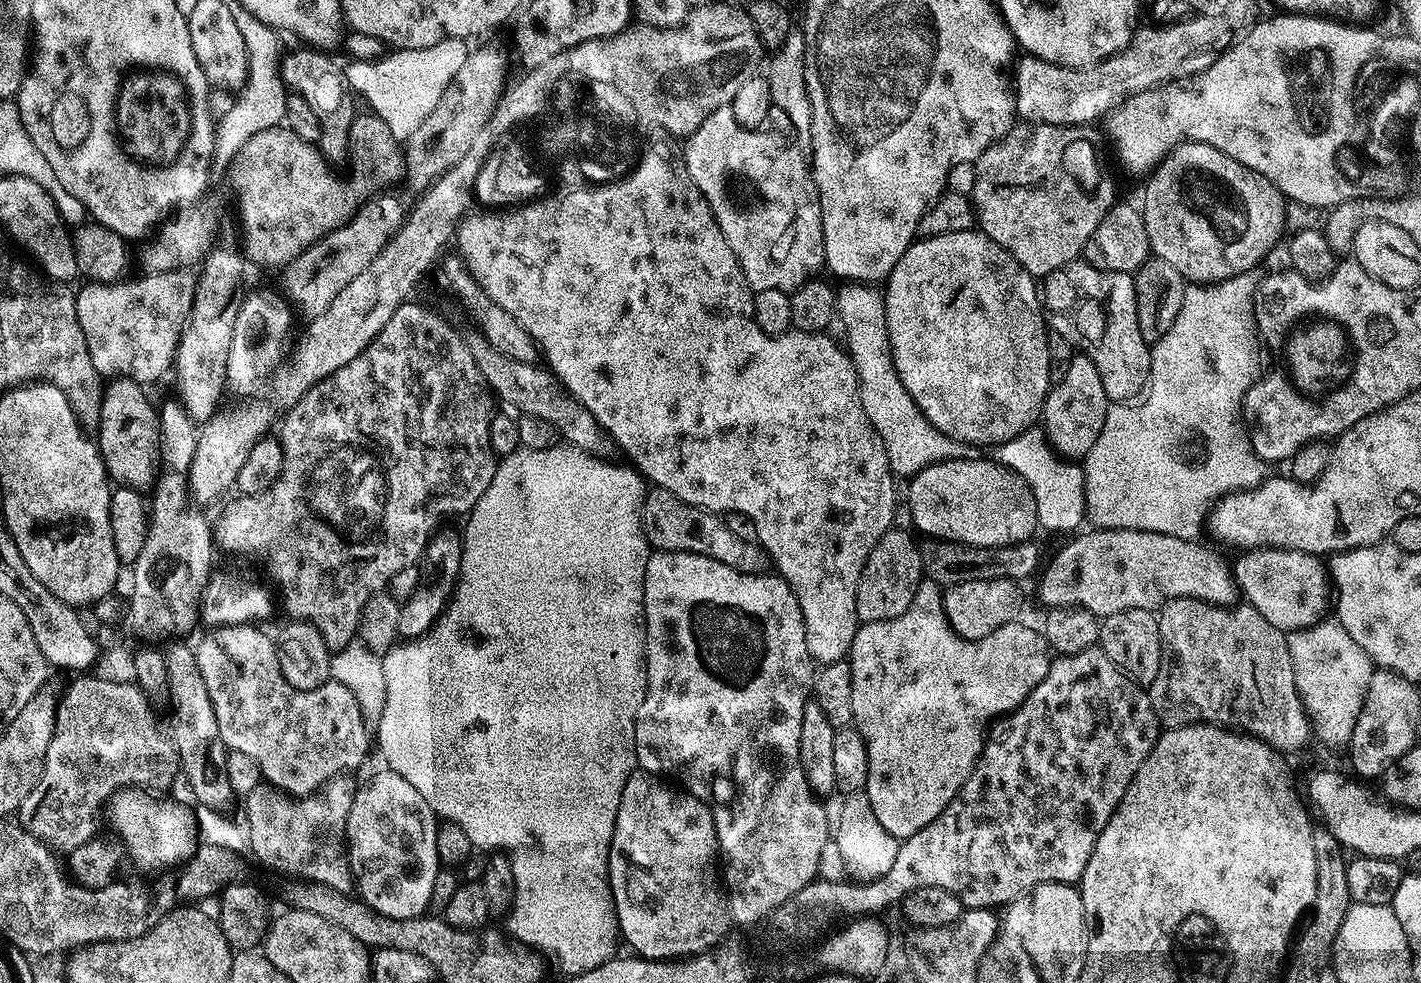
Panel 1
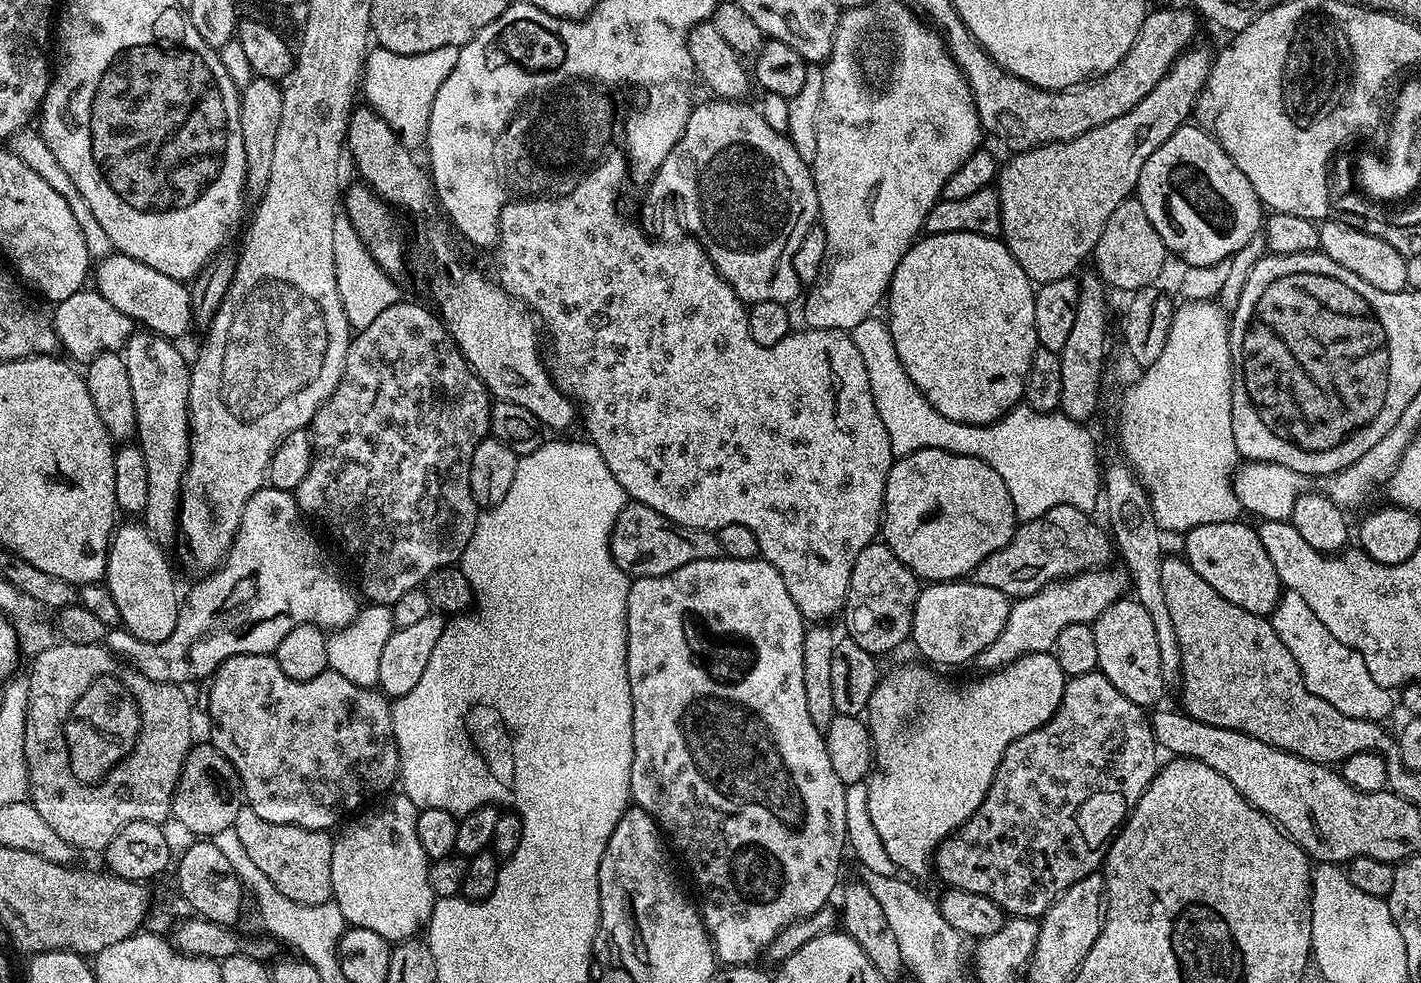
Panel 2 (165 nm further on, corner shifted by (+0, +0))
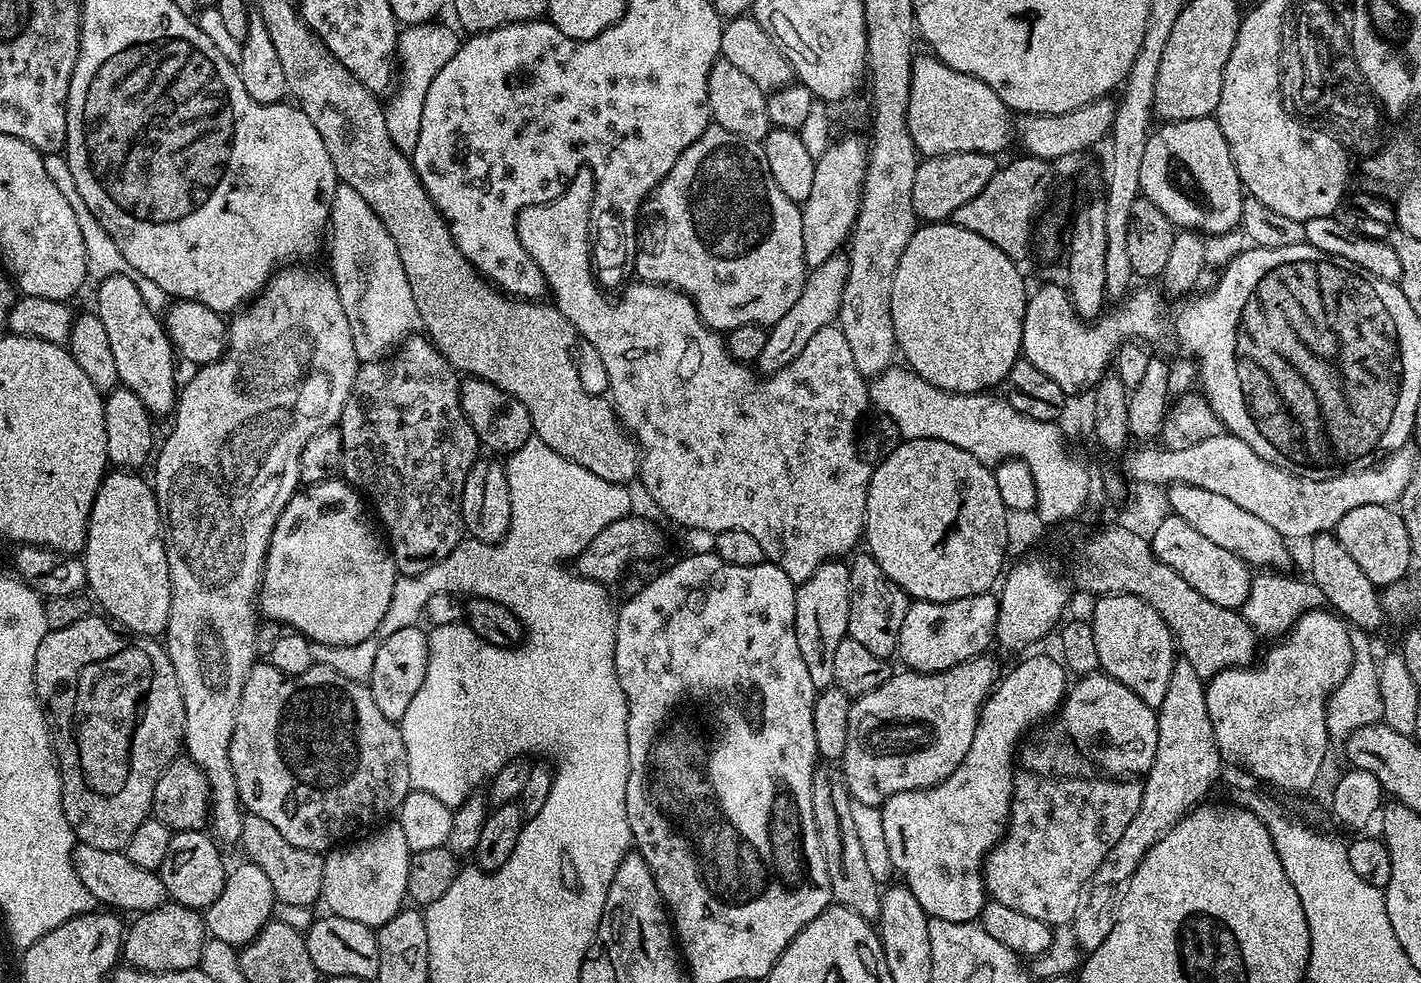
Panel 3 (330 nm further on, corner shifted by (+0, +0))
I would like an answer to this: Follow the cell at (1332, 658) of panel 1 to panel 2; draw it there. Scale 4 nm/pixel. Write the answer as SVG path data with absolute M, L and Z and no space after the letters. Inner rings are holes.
M1285 591L1271 612L1270 619L1278 638L1282 638L1282 646L1294 654L1294 662L1298 662L1298 670L1310 694L1318 694L1322 702L1330 702L1334 710L1342 710L1342 714L1350 718L1387 721L1392 704L1394 708L1393 693L1374 682L1370 670L1366 670L1366 662L1362 662L1362 654L1338 642L1338 638L1334 638L1334 634L1330 634L1330 630L1318 622L1318 614L1306 606L1299 594Z

